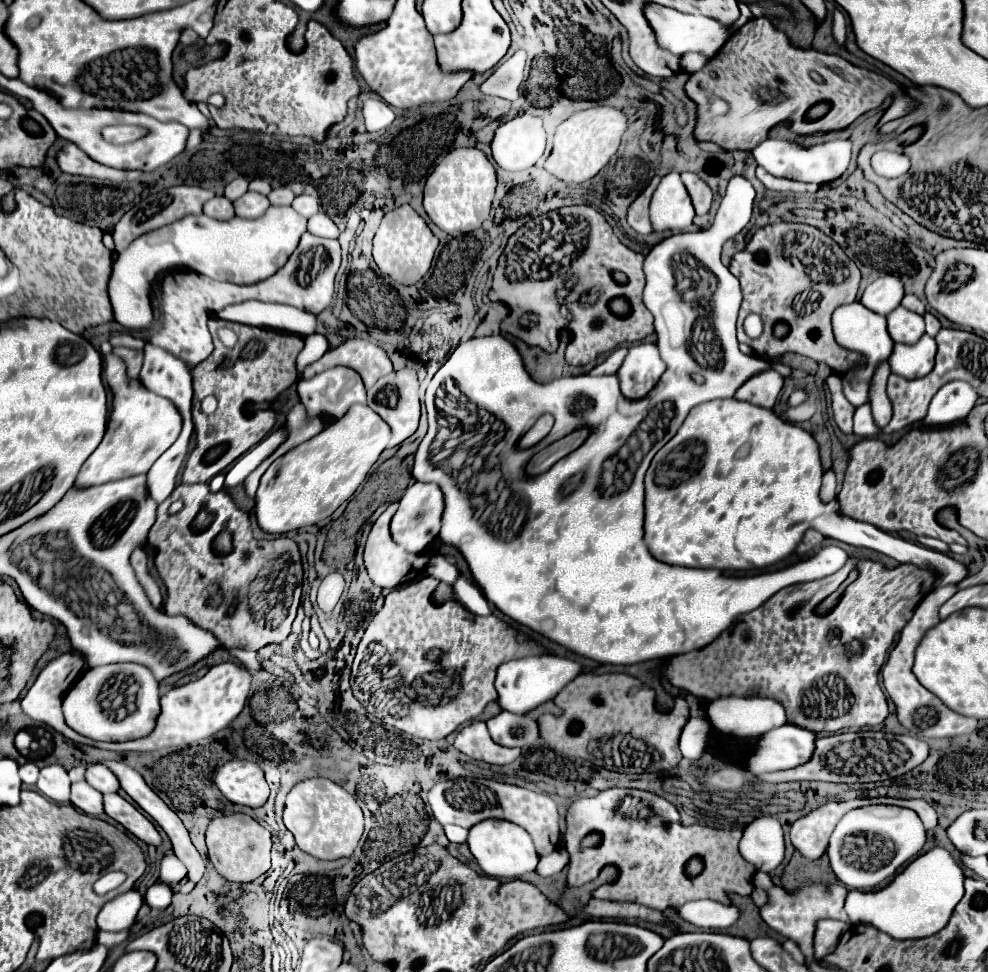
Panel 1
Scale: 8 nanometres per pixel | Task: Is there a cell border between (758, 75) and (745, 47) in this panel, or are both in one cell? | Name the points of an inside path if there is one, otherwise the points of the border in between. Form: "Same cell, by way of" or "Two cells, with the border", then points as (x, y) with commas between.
Same cell, by way of (750, 61)

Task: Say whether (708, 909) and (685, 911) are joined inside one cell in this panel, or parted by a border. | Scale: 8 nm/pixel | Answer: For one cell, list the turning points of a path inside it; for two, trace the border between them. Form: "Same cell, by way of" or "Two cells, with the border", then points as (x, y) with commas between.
Same cell, by way of (696, 910)

